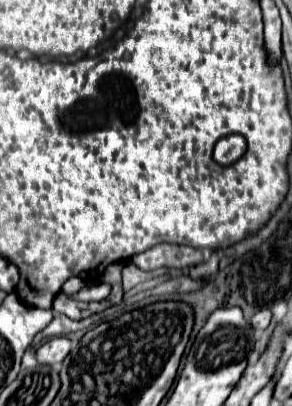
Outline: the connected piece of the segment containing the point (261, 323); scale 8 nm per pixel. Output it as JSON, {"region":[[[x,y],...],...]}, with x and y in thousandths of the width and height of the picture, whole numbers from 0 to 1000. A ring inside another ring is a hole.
{"region":[[[894,764],[894,768],[880,768],[880,773],[860,783],[860,803],[866,803],[873,813],[908,813],[908,808],[921,803],[921,793],[928,793],[928,781],[928,764]]]}

